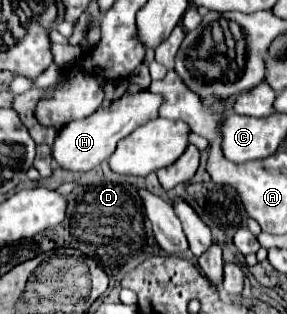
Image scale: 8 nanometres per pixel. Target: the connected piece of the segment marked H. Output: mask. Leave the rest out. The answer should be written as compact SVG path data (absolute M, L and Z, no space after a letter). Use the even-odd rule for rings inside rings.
M138 91L132 95L124 95L116 101L112 101L110 107L94 111L94 115L88 115L86 119L70 121L58 131L58 139L54 141L54 161L62 169L70 171L90 171L102 161L106 161L120 139L130 135L136 127L152 121L158 117L158 109L162 105L162 95L156 95L152 91Z

